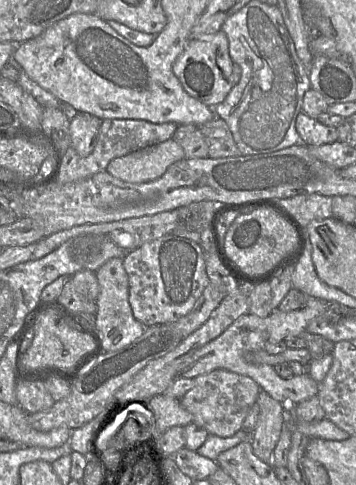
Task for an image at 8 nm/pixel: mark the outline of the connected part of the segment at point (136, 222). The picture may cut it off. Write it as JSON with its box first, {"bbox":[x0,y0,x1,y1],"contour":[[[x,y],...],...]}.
{"bbox":[45,210,178,251],"contour":[[[178,210],[128,218],[100,224],[84,224],[55,232],[45,239],[50,248],[57,248],[70,238],[85,234],[105,235],[118,246],[133,251],[148,241],[170,234],[178,226]]]}

